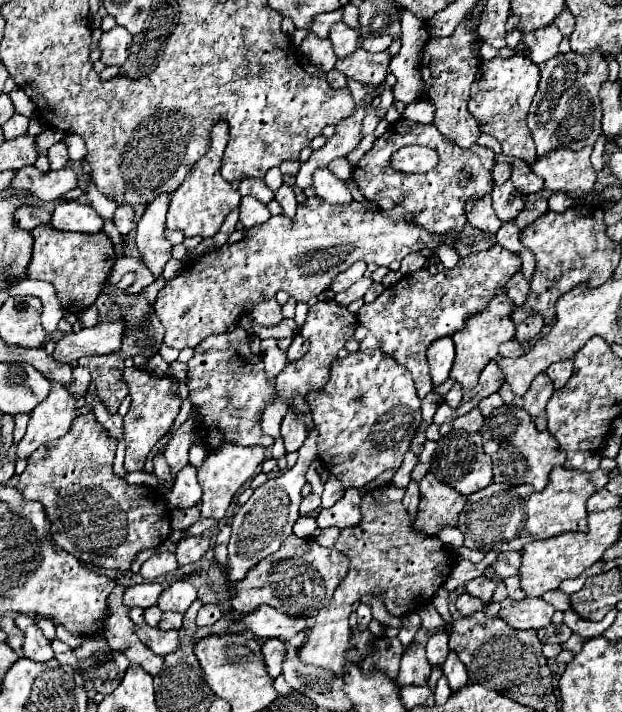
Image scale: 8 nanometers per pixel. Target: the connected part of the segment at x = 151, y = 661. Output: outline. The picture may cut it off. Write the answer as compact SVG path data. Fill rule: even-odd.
M117 585L107 603L111 609L111 617L105 621L105 639L109 647L115 651L125 653L125 657L133 663L139 663L149 675L157 675L163 667L163 657L155 655L149 647L145 647L133 631L133 621L127 617L127 607L121 603L123 585Z

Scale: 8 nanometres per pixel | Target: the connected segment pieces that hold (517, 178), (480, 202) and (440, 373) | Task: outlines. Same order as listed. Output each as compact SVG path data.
M513 159L511 165L513 165L511 181L519 191L529 195L529 193L539 193L543 189L543 179L539 179L527 163L523 163L521 159Z
M489 193L483 195L483 199L469 199L465 213L467 213L467 221L473 227L483 229L487 233L495 233L503 225L491 207L491 195Z
M443 337L431 343L431 347L427 349L427 363L431 367L431 377L435 385L441 385L449 377L453 359L455 359L455 345L451 337Z

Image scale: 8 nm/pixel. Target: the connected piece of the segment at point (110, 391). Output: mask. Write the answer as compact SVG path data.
M119 353L93 355L93 357L83 357L77 363L91 371L95 387L97 387L97 395L101 403L107 407L107 411L111 415L117 413L121 401L129 393L129 387L123 379L123 369L125 369L123 357Z

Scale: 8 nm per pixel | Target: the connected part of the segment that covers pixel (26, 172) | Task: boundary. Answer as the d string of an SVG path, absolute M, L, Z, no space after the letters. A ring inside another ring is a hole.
M23 167L17 171L11 187L19 193L37 197L39 201L55 201L77 187L77 177L71 167L47 173L41 173L35 167Z

